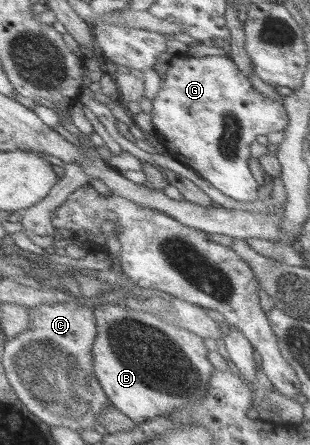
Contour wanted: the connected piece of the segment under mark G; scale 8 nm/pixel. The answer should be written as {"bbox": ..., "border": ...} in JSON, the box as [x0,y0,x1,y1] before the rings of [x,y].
{"bbox":[151,56,286,202],"border":[[[173,56],[168,62],[165,77],[161,77],[160,87],[155,99],[151,100],[151,125],[156,137],[165,146],[167,154],[190,165],[205,182],[221,192],[228,199],[249,202],[257,199],[259,184],[253,179],[247,167],[249,146],[256,136],[283,131],[286,126],[286,112],[283,106],[263,97],[251,87],[249,79],[236,70],[235,64],[227,57],[205,56],[188,58]]]}

